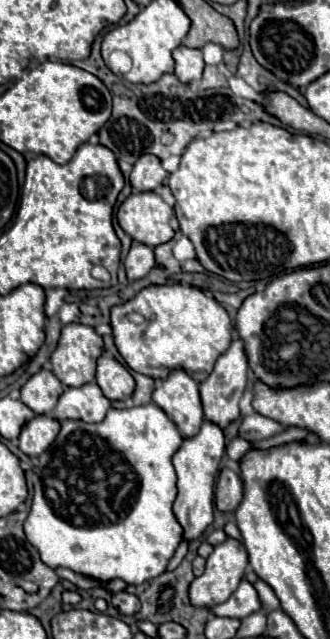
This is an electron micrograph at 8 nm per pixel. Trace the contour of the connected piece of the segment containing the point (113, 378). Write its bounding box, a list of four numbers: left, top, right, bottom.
[97,355,135,401]

